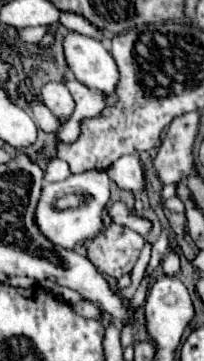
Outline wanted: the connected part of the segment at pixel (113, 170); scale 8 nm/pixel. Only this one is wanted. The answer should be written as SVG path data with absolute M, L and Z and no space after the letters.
M120 156L108 170L108 178L118 184L122 190L130 192L142 192L146 186L144 166L138 156Z

